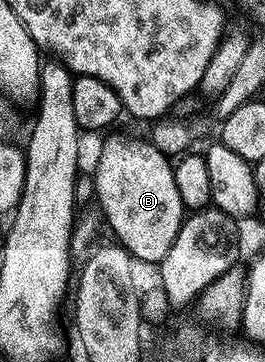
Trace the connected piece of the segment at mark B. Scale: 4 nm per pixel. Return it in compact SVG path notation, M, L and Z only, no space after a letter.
M110 136L102 144L98 152L98 169L94 172L94 188L98 191L98 200L102 203L102 212L115 232L117 243L122 245L138 259L161 265L168 254L172 242L176 242L176 234L184 219L184 205L180 198L180 190L174 177L175 165L168 156L157 149L149 139L137 140L134 136Z

